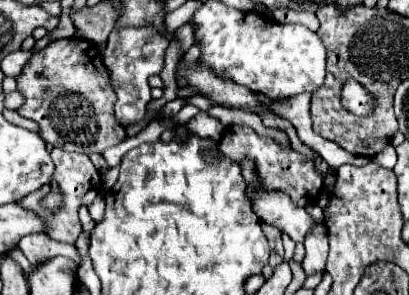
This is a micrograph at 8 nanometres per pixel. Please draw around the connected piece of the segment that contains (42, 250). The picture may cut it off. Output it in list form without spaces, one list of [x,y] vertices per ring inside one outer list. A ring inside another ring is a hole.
[[[37,233],[37,235],[25,235],[23,241],[19,241],[17,245],[25,257],[31,261],[31,265],[37,265],[41,261],[47,261],[55,255],[63,255],[63,257],[69,257],[73,259],[77,265],[81,263],[81,255],[77,251],[75,245],[63,245],[63,243],[57,243],[53,239],[49,239],[47,235],[43,233]]]

